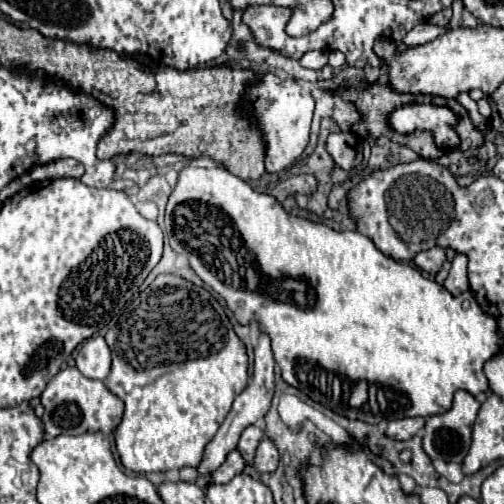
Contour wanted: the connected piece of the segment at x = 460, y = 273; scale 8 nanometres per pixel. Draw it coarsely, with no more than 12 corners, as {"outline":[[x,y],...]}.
{"outline":[[467,255],[451,261],[443,287],[453,295],[469,289]]}

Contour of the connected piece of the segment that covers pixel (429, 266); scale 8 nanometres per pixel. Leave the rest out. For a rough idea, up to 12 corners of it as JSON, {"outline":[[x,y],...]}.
{"outline":[[441,247],[421,251],[413,261],[421,271],[435,275],[445,261]]}

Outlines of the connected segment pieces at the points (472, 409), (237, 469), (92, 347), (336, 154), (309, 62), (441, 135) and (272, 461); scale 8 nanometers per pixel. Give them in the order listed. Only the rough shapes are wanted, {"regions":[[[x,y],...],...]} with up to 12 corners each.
{"regions":[[[457,391],[453,407],[425,423],[423,451],[463,463],[477,399]],[[231,451],[227,461],[213,473],[213,483],[229,483],[243,473],[245,461],[239,451]],[[101,335],[81,345],[75,361],[85,377],[103,381],[111,351]],[[343,133],[327,137],[327,153],[345,171],[361,165],[361,157]],[[309,51],[301,57],[307,69],[323,69],[329,61],[327,51]],[[407,105],[390,115],[401,134],[429,129],[439,149],[459,147],[457,115],[447,107]],[[263,439],[257,447],[253,467],[257,473],[273,473],[279,451]]]}

